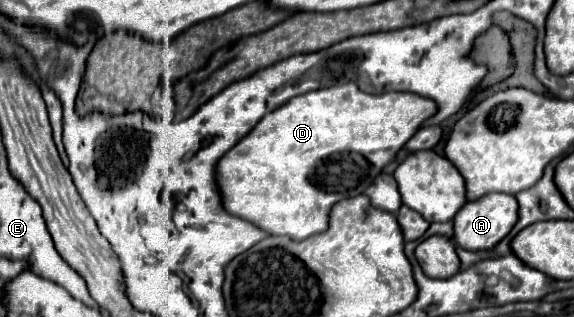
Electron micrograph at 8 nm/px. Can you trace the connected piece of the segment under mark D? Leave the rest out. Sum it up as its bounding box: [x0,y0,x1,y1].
[216,82,436,240]

